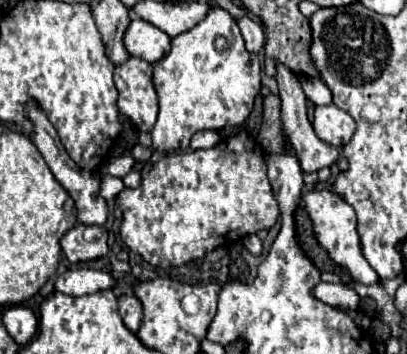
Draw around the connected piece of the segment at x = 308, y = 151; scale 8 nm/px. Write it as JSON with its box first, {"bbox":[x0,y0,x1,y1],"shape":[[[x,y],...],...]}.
{"bbox":[275,64,339,172],"shape":[[[279,64],[275,78],[277,78],[277,84],[279,84],[279,96],[281,96],[281,102],[283,102],[283,106],[281,106],[283,128],[285,128],[285,134],[287,134],[287,138],[289,138],[291,148],[295,148],[295,154],[297,154],[297,160],[299,160],[303,172],[317,172],[317,170],[323,168],[323,166],[331,166],[331,164],[337,160],[339,152],[337,152],[335,146],[325,144],[325,142],[315,134],[313,124],[311,124],[309,118],[307,118],[307,106],[305,106],[307,98],[305,98],[305,92],[303,92],[303,88],[301,88],[297,76],[295,76],[293,72],[289,72],[283,64]]]}

